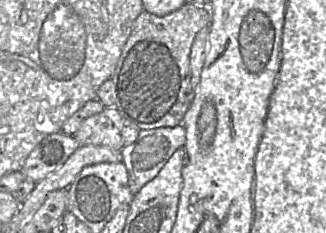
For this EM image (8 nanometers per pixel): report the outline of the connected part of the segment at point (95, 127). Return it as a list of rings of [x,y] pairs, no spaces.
[[[116,107],[104,108],[100,113],[85,119],[74,135],[80,146],[105,146],[121,150],[125,145],[122,137],[123,117]]]

